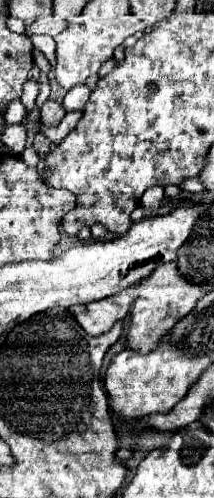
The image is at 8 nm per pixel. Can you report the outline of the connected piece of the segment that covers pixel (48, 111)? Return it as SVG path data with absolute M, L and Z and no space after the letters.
M53 100L43 102L43 106L39 108L39 112L41 112L41 122L45 126L57 126L63 120L63 116L65 116L63 106L59 102L53 102Z

